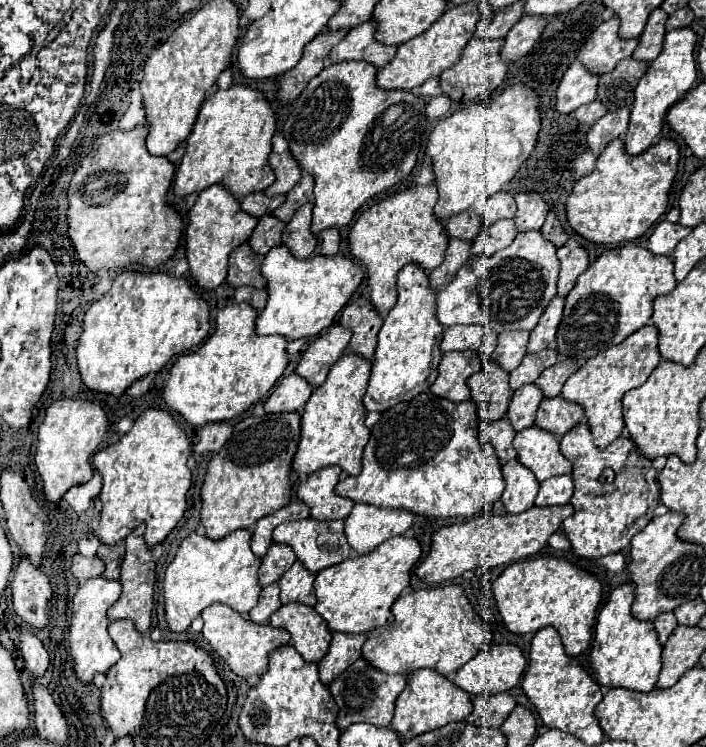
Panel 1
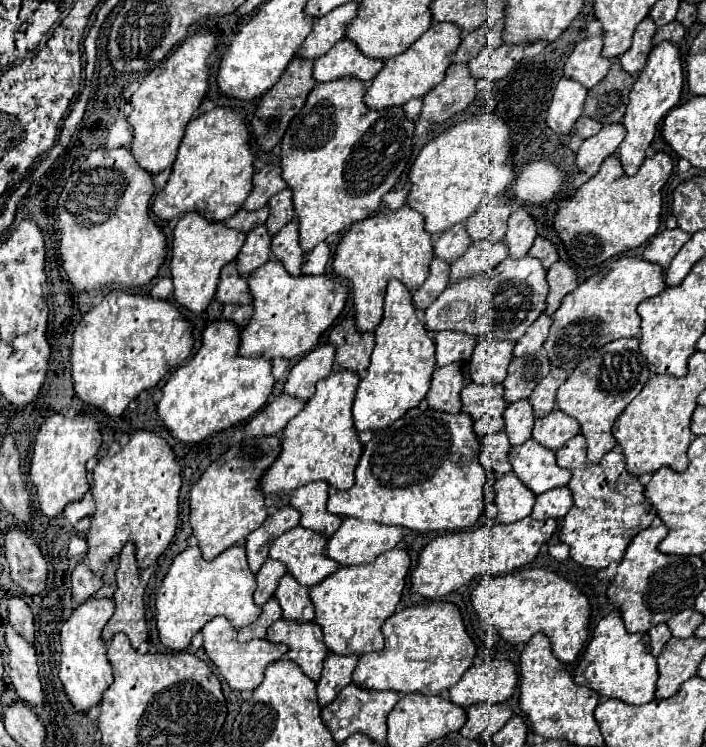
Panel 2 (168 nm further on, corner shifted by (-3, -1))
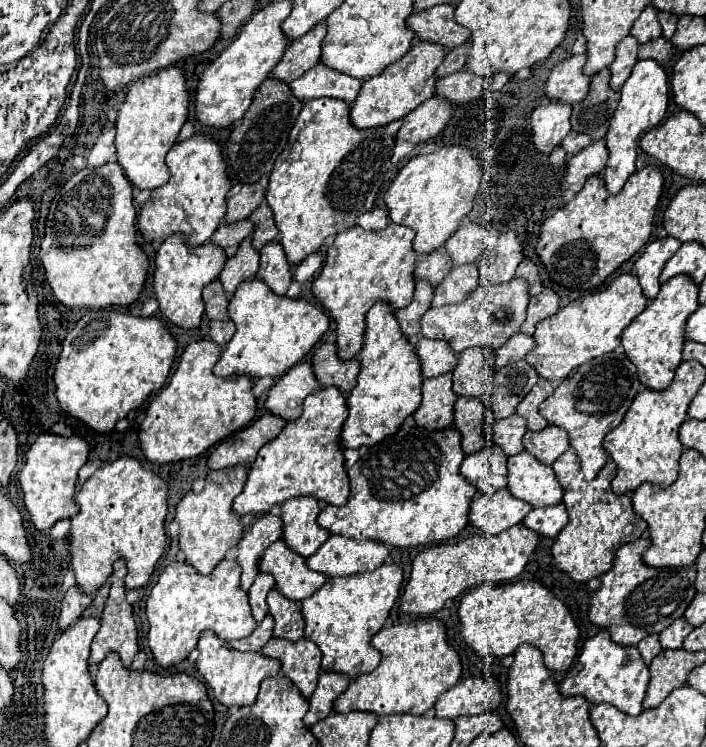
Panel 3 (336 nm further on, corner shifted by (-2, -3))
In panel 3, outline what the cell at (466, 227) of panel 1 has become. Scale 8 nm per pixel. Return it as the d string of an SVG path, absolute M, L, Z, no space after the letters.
M441 248L431 252L429 256L421 256L415 270L413 270L413 280L425 280L431 286L437 286L451 270L451 258L449 254Z

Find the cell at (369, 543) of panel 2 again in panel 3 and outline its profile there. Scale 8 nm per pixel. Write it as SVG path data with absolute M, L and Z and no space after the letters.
M329 536L323 548L307 558L307 566L327 576L353 576L361 572L373 572L385 562L387 556L389 548L385 544Z

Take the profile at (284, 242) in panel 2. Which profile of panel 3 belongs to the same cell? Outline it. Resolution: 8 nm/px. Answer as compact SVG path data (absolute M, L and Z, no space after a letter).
M269 242L261 248L261 264L257 270L257 278L263 280L277 296L283 296L287 292L291 284L291 272L279 242Z

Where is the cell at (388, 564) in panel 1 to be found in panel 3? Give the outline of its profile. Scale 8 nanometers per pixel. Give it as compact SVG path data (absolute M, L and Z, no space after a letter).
M383 564L373 572L347 578L329 578L313 596L301 600L305 638L319 646L323 654L321 670L343 672L355 680L379 664L381 654L371 646L371 638L385 624L389 610L399 596L401 582L403 570L395 564Z

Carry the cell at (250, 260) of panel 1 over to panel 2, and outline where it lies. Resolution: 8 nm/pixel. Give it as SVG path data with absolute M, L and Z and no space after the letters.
M230 262L222 268L216 300L222 304L252 304L252 296L246 284L246 276L238 272L238 264Z

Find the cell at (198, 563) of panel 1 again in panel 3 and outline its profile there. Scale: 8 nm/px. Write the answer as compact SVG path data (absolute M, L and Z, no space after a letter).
M221 560L207 576L197 574L193 566L185 562L175 562L165 568L151 590L145 608L149 620L147 642L159 668L167 670L185 660L197 646L203 630L213 630L215 636L225 642L247 638L255 630L257 622L251 616L247 594L239 588L239 574L241 568L235 560Z

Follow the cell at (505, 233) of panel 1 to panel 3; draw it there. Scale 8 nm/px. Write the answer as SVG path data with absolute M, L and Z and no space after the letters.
M465 264L453 268L441 282L441 286L435 288L431 308L445 306L445 304L457 304L467 298L469 292L477 288L477 278L479 278L479 268L477 264Z

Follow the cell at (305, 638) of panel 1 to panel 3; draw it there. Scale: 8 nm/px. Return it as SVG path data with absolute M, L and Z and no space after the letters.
M271 638L261 652L281 662L281 672L299 688L299 692L305 698L313 694L319 678L319 664L321 664L321 650L315 642L305 638L297 642Z

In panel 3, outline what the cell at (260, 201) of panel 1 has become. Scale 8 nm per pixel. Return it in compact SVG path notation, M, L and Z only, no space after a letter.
M241 220L235 224L223 222L223 224L219 224L217 232L211 236L211 244L223 248L225 256L231 258L237 252L241 240L247 238L251 232L253 232L253 222L247 222L247 220Z

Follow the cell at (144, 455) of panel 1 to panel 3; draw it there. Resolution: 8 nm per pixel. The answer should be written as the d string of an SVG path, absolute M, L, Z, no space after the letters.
M121 456L111 464L105 464L99 468L77 492L75 504L79 506L79 514L71 520L71 568L75 572L75 584L83 594L97 592L109 578L111 566L115 560L123 558L127 562L127 578L125 578L125 590L141 588L149 582L149 576L155 570L157 560L161 558L165 550L165 530L163 520L167 516L167 484L155 476L151 470L145 470L139 460Z

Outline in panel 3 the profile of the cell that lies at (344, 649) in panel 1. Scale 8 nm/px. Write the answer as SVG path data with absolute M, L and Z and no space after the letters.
M321 672L319 684L309 698L309 712L303 718L305 726L311 728L319 720L323 720L333 710L333 702L337 700L337 696L341 696L347 690L347 686L349 686L349 676L345 678L345 674Z

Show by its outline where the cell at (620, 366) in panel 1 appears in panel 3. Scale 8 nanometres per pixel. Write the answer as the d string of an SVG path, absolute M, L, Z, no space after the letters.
M617 348L573 370L573 374L569 374L569 378L565 378L555 388L555 392L545 402L541 402L539 414L549 424L559 426L567 432L569 444L579 456L581 474L585 480L597 476L597 472L605 466L607 454L603 450L603 438L623 420L633 398L641 390L643 386L637 378L637 368L627 360L623 350Z

